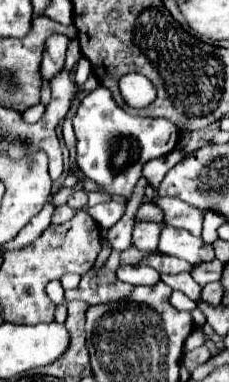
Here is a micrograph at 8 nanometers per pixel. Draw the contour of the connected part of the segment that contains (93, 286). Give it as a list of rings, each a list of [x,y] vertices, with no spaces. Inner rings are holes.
[[[107,269],[89,271],[81,277],[81,283],[73,291],[65,291],[65,301],[81,299],[89,305],[103,305],[103,303],[115,303],[125,301],[131,295],[133,285],[117,281],[117,275]]]

